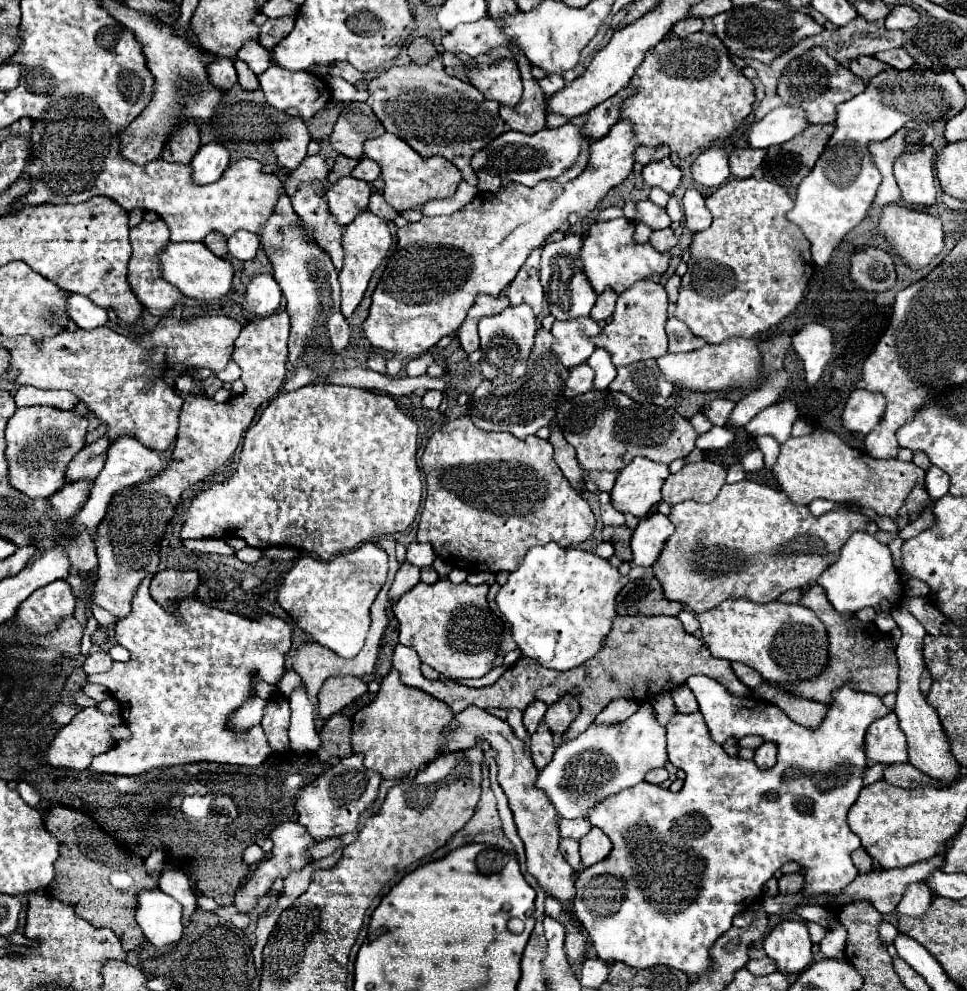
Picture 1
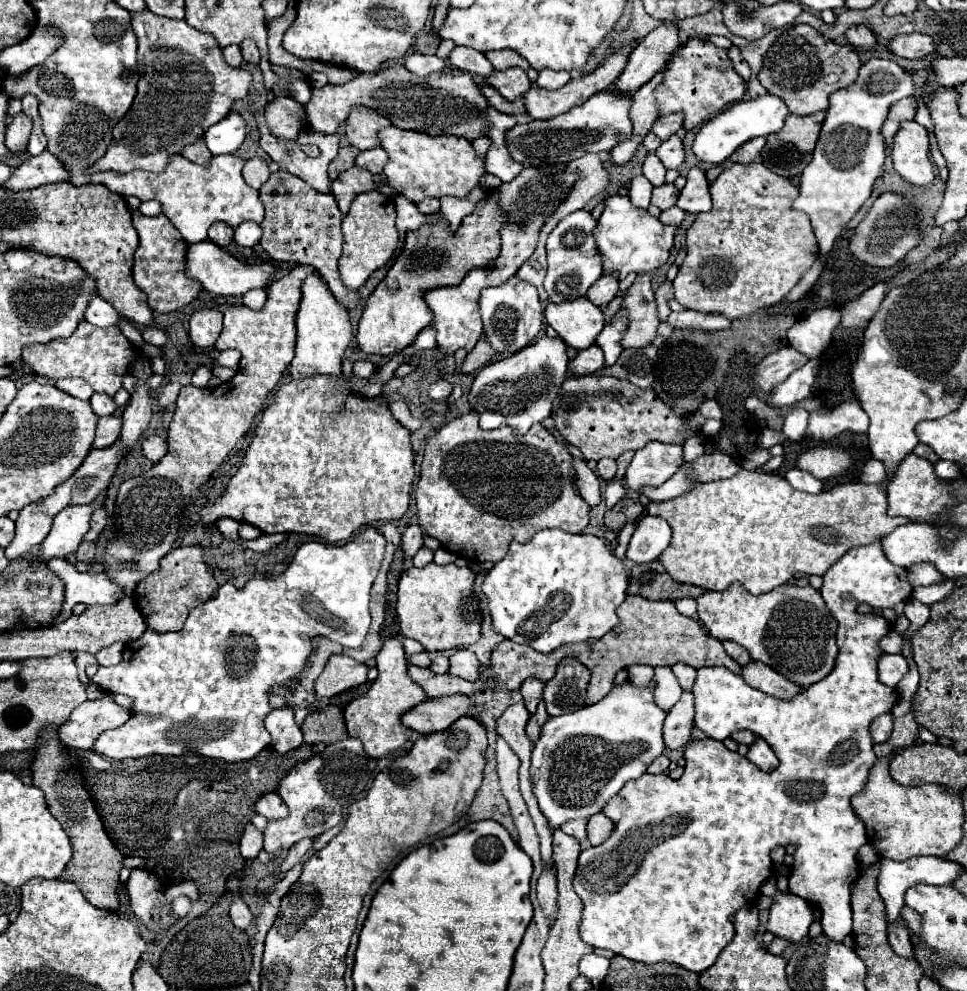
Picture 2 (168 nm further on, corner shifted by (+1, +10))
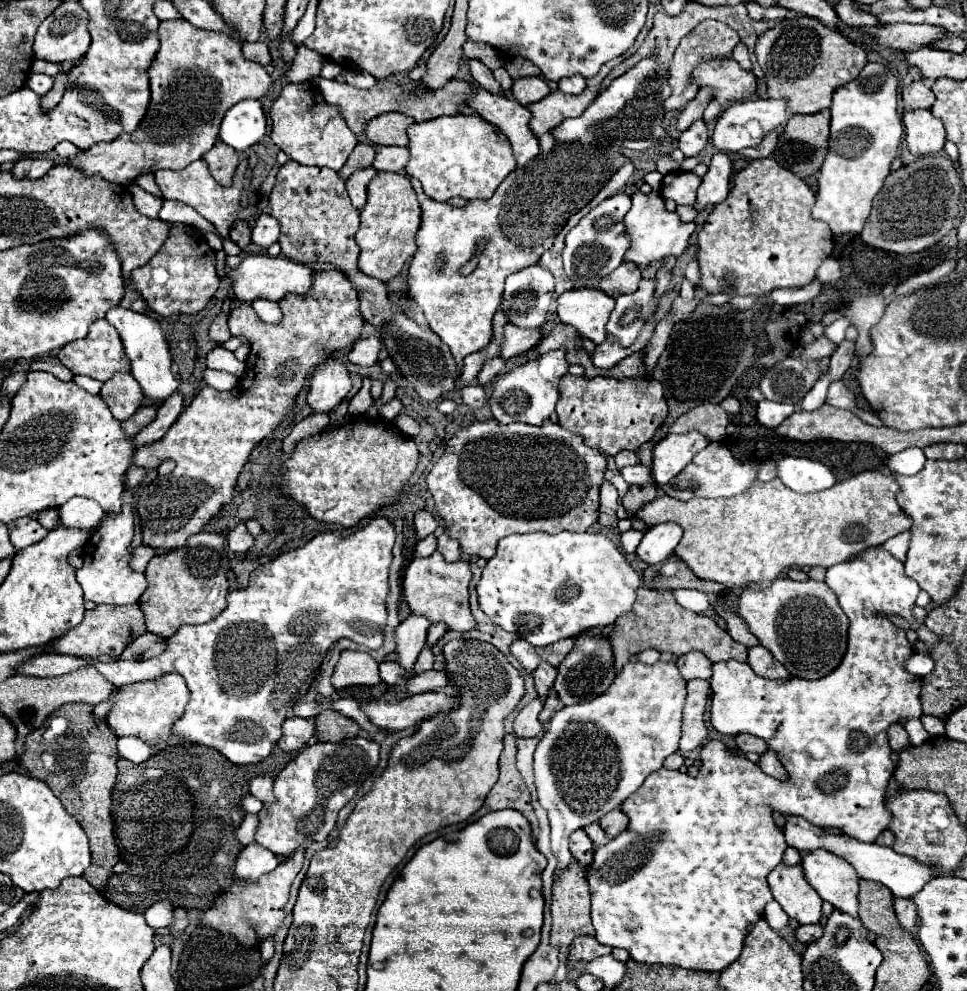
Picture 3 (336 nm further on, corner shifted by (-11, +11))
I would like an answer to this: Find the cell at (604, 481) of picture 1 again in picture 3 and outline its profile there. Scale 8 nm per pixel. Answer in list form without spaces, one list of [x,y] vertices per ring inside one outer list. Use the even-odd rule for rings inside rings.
[[[618,452],[618,454],[614,456],[614,460],[616,460],[616,468],[618,468],[618,470],[622,470],[624,466],[634,466],[634,464],[638,464],[636,452]]]

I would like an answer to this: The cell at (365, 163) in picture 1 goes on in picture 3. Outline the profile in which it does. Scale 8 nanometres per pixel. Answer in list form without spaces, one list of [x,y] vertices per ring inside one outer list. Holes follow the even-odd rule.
[[[382,146],[376,152],[374,158],[374,168],[380,172],[400,172],[404,170],[406,162],[408,162],[408,148],[400,148],[400,146]]]

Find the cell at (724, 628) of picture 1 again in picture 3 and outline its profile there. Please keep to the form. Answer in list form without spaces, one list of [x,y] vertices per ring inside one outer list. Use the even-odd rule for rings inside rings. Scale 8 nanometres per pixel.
[[[778,578],[772,588],[766,588],[764,592],[744,588],[734,598],[734,608],[730,608],[730,612],[740,616],[760,644],[796,678],[824,678],[838,668],[846,654],[848,618],[826,582]]]

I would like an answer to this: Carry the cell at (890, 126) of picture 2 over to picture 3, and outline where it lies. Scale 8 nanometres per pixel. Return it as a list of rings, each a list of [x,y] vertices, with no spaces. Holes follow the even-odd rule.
[[[912,82],[908,86],[902,86],[902,102],[904,110],[928,110],[934,104],[934,92],[926,86],[926,82]]]

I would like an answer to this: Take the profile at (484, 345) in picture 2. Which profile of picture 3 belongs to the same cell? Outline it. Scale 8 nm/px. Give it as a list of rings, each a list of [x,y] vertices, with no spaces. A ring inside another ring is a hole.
[[[514,324],[504,326],[504,338],[500,342],[500,358],[510,360],[514,356],[526,354],[530,348],[534,348],[540,340],[542,328],[534,332],[524,332],[522,328],[514,328]]]

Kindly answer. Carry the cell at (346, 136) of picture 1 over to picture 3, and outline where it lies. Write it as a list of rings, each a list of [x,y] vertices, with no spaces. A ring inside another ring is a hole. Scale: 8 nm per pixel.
[[[388,112],[388,114],[380,114],[374,120],[370,120],[364,134],[376,146],[406,146],[408,144],[406,128],[410,124],[414,124],[410,116]]]

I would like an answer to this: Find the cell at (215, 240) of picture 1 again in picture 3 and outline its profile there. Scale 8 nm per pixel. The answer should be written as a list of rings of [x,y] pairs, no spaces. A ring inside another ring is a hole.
[[[236,220],[234,226],[230,228],[230,240],[238,244],[240,248],[246,248],[250,244],[250,224],[244,220]]]

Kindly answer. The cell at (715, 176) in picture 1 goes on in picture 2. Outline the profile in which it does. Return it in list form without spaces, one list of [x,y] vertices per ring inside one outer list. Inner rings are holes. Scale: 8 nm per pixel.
[[[764,95],[758,99],[750,99],[750,101],[738,101],[702,125],[702,129],[696,133],[692,149],[698,155],[698,159],[702,159],[704,163],[718,165],[726,161],[742,143],[750,141],[752,137],[770,135],[782,129],[786,115],[788,115],[786,103],[774,95]]]

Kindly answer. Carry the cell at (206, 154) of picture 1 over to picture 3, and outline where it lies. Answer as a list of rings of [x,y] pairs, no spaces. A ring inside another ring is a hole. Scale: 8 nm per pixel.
[[[244,100],[230,108],[220,124],[220,138],[238,152],[258,144],[266,134],[266,116],[260,100]]]

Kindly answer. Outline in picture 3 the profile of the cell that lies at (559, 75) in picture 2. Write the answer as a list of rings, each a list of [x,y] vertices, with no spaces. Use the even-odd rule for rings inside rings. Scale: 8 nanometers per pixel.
[[[576,74],[576,76],[570,76],[570,78],[562,78],[562,80],[558,82],[558,88],[560,88],[562,92],[580,94],[580,92],[586,88],[586,82],[584,82],[584,78],[582,78],[580,74]]]

